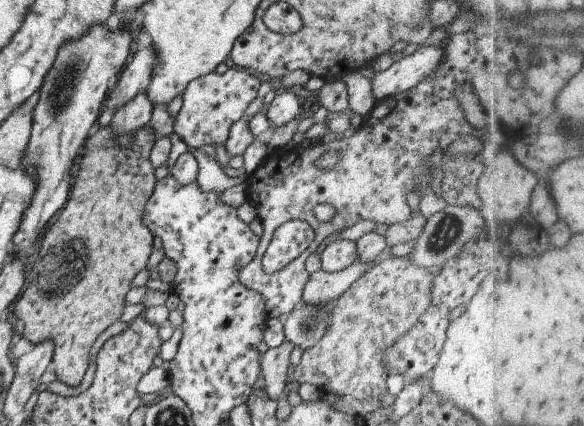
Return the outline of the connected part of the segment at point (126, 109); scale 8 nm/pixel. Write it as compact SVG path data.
M144 91L134 95L114 112L110 122L111 134L119 146L127 146L132 132L149 123L152 110L153 105Z

